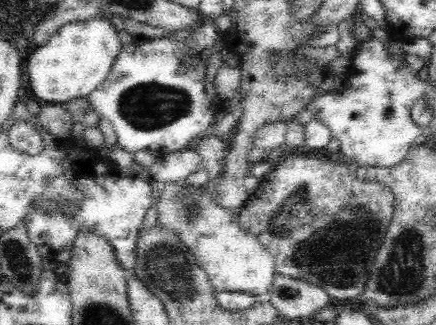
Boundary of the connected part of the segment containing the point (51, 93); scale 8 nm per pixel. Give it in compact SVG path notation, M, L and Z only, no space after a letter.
M102 17L64 23L44 47L24 57L34 95L44 99L48 105L64 105L76 99L86 99L108 81L126 43L128 39L120 35L118 27Z

